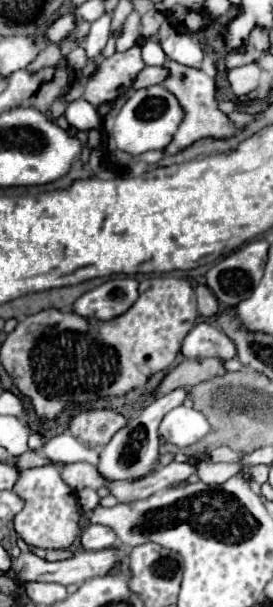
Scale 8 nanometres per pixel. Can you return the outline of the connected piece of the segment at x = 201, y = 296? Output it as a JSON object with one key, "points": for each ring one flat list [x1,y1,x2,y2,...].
{"points":[[197,285,195,287,195,293,197,293,199,315,201,317,215,317,219,313,219,301,211,293,211,289,207,285]]}

